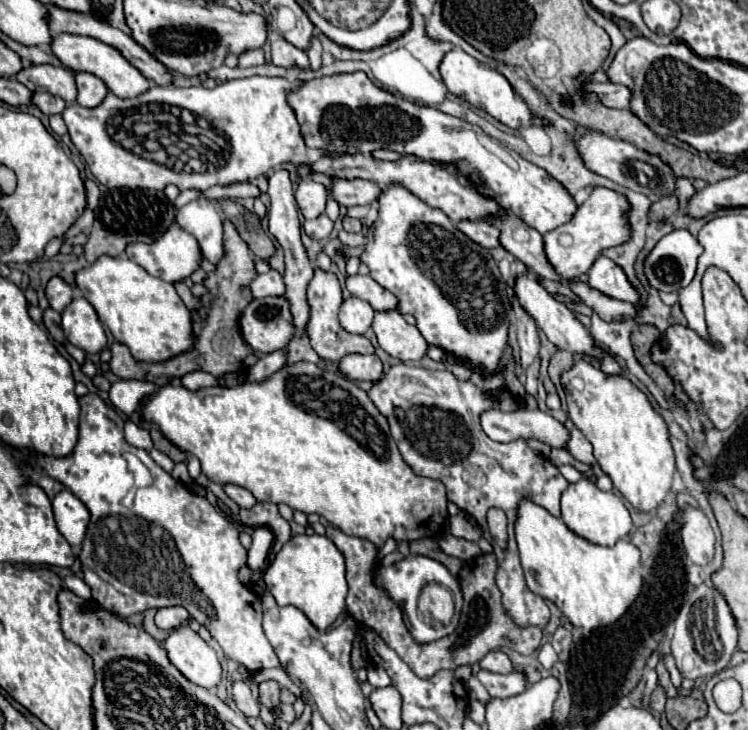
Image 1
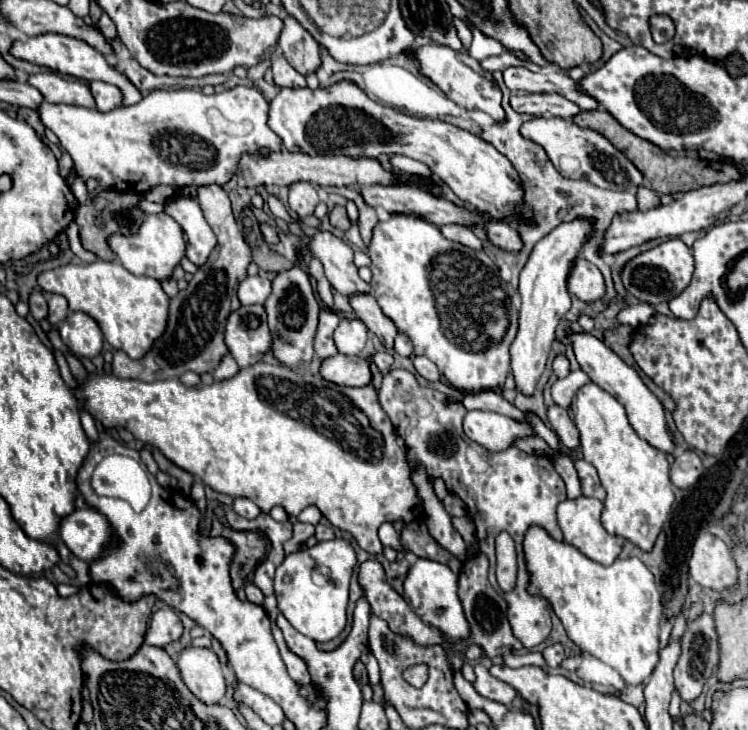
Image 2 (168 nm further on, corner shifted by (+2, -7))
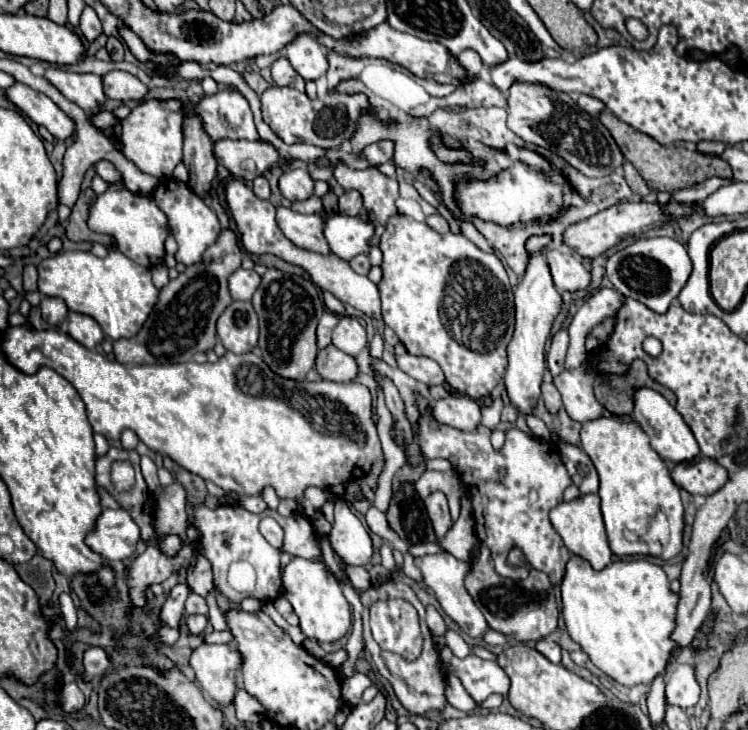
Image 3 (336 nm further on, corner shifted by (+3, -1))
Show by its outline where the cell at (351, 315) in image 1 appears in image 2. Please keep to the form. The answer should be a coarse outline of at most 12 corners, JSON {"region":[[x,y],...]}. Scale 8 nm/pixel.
{"region":[[341,318],[333,338],[341,354],[359,354],[367,342],[361,318]]}

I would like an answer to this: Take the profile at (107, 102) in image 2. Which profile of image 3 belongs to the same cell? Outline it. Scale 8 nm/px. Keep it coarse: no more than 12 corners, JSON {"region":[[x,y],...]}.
{"region":[[108,72],[108,98],[142,102],[148,86],[130,72]]}

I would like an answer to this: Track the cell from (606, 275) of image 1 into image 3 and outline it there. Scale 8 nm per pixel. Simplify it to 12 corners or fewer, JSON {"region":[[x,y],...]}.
{"region":[[564,248],[546,252],[556,290],[576,292],[590,284],[582,258]]}

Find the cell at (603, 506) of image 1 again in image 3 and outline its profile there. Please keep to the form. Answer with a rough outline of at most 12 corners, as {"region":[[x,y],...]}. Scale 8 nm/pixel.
{"region":[[598,494],[550,512],[564,546],[602,570],[612,562]]}

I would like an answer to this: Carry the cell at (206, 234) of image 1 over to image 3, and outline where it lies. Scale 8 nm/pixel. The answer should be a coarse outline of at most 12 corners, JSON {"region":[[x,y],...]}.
{"region":[[160,182],[154,200],[178,242],[176,262],[198,264],[220,234],[188,184]]}

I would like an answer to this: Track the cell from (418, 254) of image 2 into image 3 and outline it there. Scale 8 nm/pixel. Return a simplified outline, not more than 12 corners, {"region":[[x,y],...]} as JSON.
{"region":[[392,216],[382,318],[480,400],[514,300],[496,254]]}

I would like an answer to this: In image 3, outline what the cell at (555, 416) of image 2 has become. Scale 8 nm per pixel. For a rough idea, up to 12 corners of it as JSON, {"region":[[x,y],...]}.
{"region":[[542,384],[542,400],[550,412],[562,406],[554,384]]}

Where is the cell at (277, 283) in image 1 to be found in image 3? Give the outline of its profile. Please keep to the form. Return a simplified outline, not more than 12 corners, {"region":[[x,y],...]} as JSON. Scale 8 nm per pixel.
{"region":[[238,268],[228,278],[232,300],[252,300],[260,276]]}

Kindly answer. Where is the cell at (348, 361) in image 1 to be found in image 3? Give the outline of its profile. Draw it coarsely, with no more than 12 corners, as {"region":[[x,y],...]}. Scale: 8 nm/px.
{"region":[[330,344],[316,356],[322,380],[352,382],[358,364]]}

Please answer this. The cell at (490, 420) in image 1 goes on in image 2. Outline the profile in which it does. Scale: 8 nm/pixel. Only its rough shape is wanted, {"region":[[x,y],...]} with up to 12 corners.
{"region":[[467,412],[463,430],[489,452],[533,436],[529,422]]}

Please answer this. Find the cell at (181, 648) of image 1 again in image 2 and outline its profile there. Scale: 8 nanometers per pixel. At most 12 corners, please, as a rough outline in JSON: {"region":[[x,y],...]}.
{"region":[[187,646],[177,660],[187,688],[205,704],[225,694],[219,658]]}

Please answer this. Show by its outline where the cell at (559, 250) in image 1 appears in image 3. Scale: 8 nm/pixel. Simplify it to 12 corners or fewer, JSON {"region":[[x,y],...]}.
{"region":[[532,236],[514,292],[516,328],[504,376],[520,416],[540,400],[544,346],[562,298]]}

